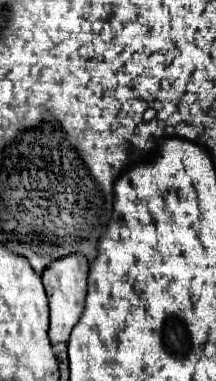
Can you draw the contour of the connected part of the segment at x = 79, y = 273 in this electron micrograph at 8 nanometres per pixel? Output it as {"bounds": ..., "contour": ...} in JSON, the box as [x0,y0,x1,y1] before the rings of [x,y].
{"bounds":[43,254,89,344],"contour":[[[73,254],[69,258],[61,258],[49,266],[43,274],[43,286],[49,298],[51,308],[51,326],[49,326],[49,340],[51,344],[61,344],[69,340],[69,334],[73,326],[79,322],[81,312],[85,308],[85,296],[87,296],[87,274],[89,274],[89,262],[81,254]]]}

